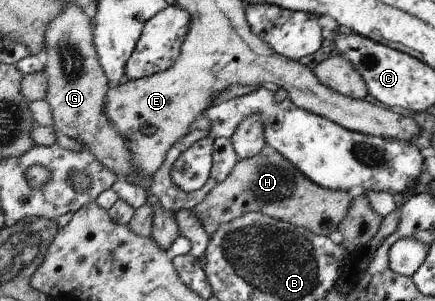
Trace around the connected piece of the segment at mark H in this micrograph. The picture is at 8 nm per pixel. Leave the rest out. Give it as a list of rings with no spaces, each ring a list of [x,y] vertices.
[[[265,145],[260,153],[248,159],[238,160],[230,175],[222,183],[217,183],[191,212],[196,215],[196,219],[200,219],[208,237],[212,237],[220,225],[234,221],[236,217],[248,212],[263,213],[307,229],[316,235],[335,237],[340,221],[350,209],[354,194],[349,191],[326,189],[312,183],[281,153]]]

